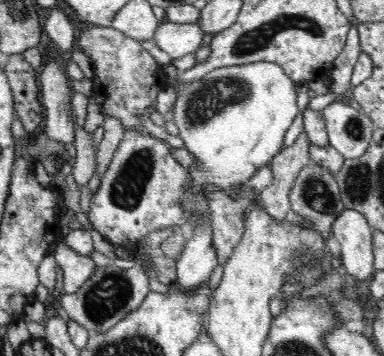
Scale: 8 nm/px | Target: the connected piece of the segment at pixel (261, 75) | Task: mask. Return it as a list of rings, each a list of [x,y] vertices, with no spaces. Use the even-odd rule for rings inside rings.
[[[260,61],[244,66],[220,67],[209,72],[202,80],[179,83],[177,68],[170,63],[162,66],[167,76],[167,84],[175,88],[177,100],[172,108],[172,121],[178,127],[179,137],[187,146],[188,152],[195,155],[201,163],[189,169],[188,195],[182,197],[180,206],[184,213],[190,214],[188,223],[184,223],[185,232],[204,216],[210,218],[211,211],[205,200],[205,187],[220,186],[228,197],[238,198],[239,191],[246,186],[254,174],[262,167],[271,163],[272,158],[283,147],[284,135],[294,119],[300,115],[296,81],[292,80],[276,63]]]

